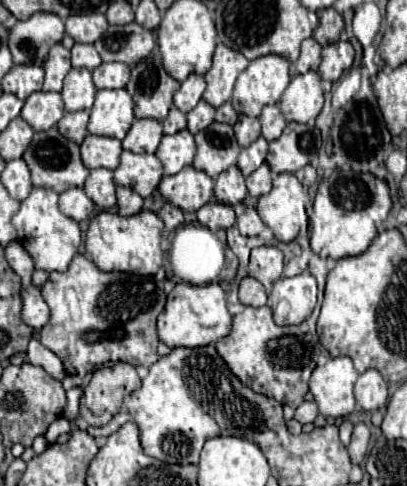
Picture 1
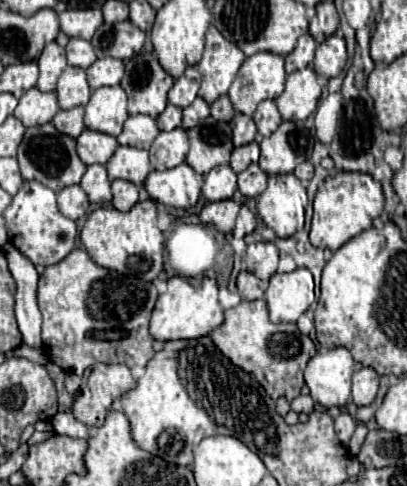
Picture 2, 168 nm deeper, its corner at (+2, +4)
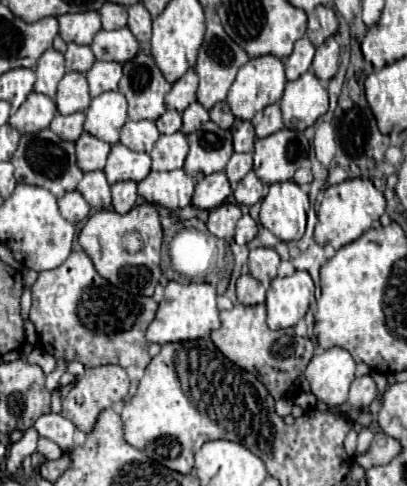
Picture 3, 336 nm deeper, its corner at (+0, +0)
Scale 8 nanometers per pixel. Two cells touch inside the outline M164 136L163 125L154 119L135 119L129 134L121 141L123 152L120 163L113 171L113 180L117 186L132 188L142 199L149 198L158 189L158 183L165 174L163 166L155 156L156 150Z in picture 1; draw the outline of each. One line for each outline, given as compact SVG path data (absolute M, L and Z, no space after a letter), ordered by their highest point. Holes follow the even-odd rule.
M135 119L129 134L121 141L123 150L137 154L155 154L164 136L163 125L154 119Z
M123 150L120 163L113 171L117 186L132 188L142 199L149 198L158 189L158 183L165 174L155 154L137 154Z

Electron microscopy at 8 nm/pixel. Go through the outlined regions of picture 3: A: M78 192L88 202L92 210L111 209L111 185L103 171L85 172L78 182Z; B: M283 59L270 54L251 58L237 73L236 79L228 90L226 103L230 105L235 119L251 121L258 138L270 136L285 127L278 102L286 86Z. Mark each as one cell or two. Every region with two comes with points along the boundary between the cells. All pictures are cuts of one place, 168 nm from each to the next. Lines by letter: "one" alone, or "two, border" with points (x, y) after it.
A: one
B: two, border (277, 103), (266, 105), (251, 120)

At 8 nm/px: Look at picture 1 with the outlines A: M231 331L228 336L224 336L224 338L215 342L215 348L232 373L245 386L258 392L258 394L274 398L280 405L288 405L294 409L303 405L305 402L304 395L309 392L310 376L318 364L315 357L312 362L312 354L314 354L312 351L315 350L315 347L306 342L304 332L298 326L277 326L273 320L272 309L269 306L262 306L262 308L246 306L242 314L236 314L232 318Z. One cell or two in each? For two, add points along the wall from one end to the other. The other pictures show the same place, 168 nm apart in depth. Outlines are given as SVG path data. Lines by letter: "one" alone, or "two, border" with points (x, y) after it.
A: one

